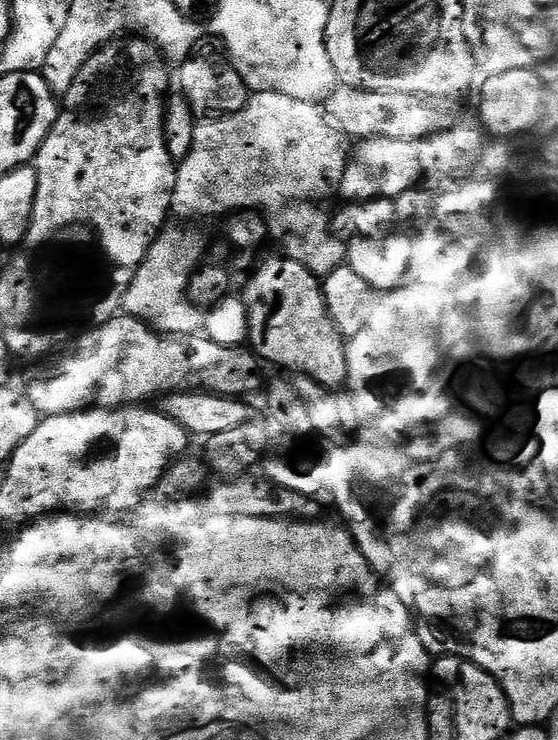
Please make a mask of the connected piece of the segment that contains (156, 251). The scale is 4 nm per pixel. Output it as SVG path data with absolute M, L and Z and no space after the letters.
M165 227L150 246L138 274L134 274L134 282L126 290L122 308L127 315L151 324L157 332L196 334L201 331L205 313L189 300L186 289L194 269L205 259L206 242L204 246L203 234L192 228L172 227Z

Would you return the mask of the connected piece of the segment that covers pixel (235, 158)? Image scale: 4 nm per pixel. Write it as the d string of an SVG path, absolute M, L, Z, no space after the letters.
M252 92L236 113L201 119L194 130L194 146L176 169L171 215L192 220L195 216L227 217L241 210L259 210L273 229L280 228L280 252L298 258L317 274L337 267L342 260L342 240L328 225L328 204L330 208L336 176L350 154L354 132L324 106L289 92Z

